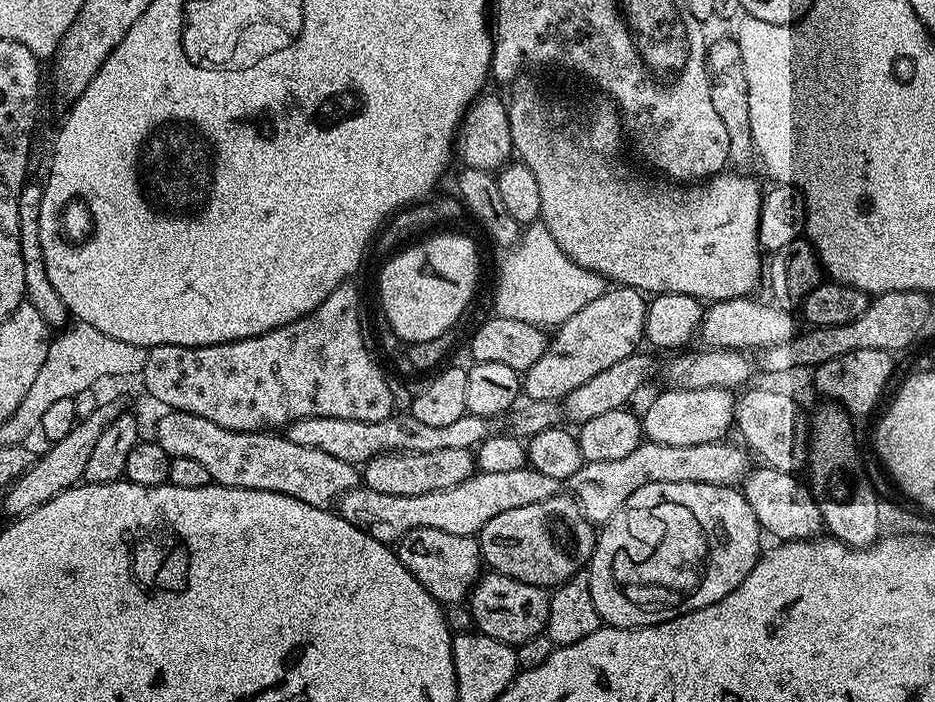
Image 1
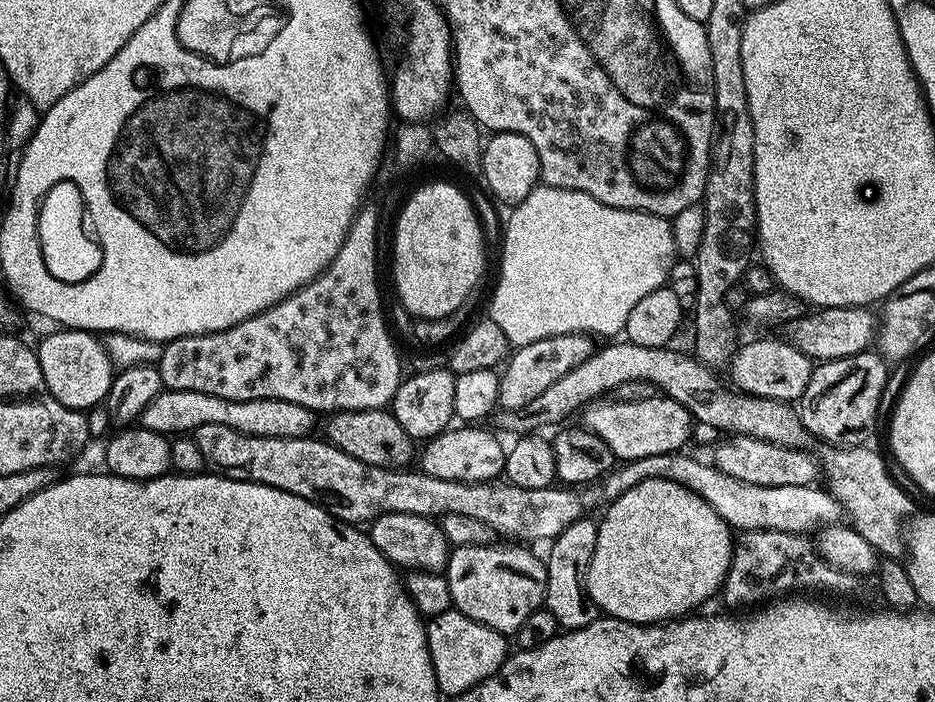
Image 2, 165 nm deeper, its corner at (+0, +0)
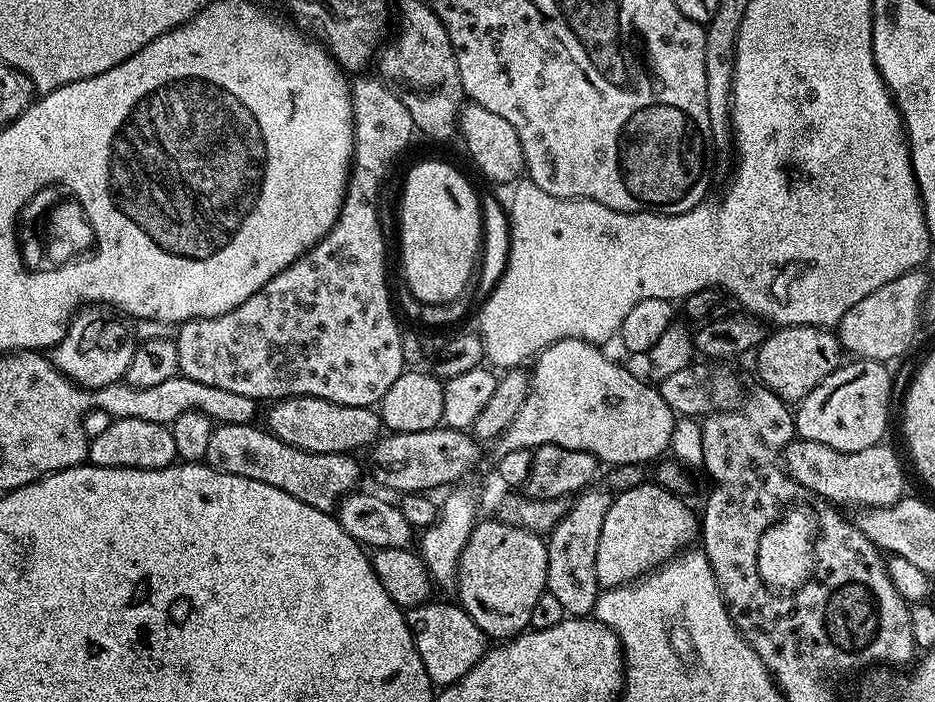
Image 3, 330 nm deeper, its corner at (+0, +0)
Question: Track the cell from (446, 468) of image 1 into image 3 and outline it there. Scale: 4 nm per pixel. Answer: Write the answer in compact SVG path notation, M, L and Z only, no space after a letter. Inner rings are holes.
M285 396L269 403L267 431L298 450L318 454L352 454L355 448L371 445L381 435L379 411L358 406L342 406L313 396Z

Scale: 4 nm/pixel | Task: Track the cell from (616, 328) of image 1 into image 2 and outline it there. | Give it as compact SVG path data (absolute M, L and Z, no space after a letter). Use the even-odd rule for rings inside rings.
M571 332L561 336L542 338L538 342L530 342L526 346L516 348L509 355L500 372L500 402L499 407L507 410L521 408L526 402L534 402L542 390L550 390L562 374L570 374L576 366L586 362L594 351L593 337L583 332Z

